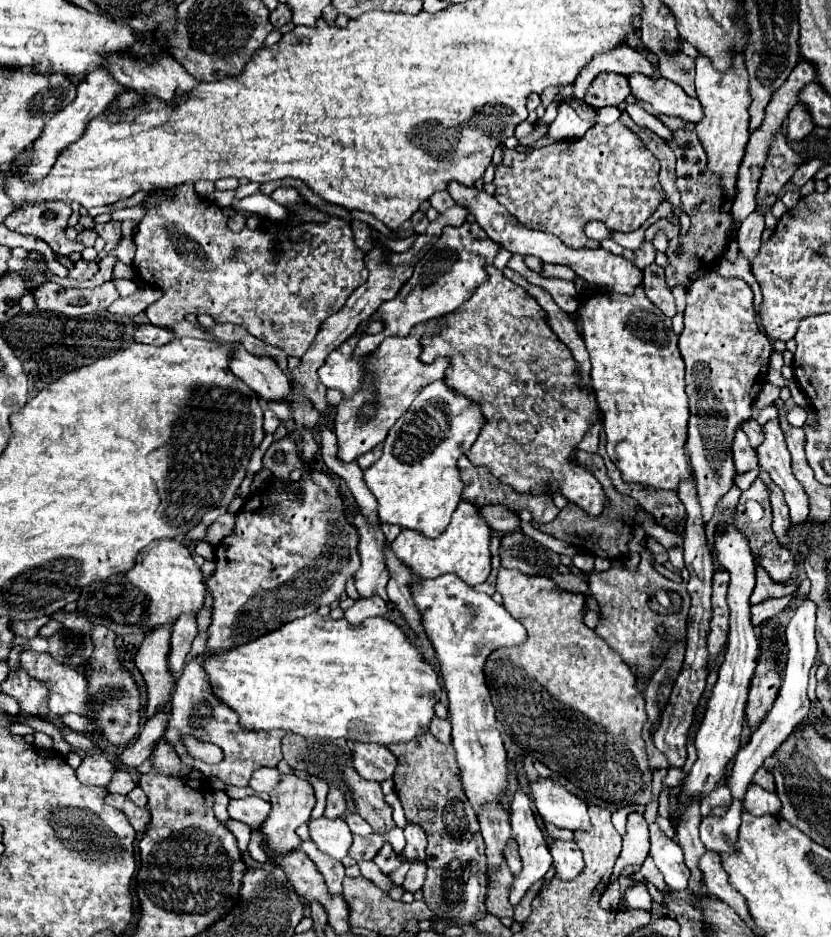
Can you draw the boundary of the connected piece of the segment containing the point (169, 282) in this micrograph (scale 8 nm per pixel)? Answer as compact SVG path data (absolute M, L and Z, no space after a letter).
M192 184L178 186L176 194L178 196L174 200L150 198L144 202L148 214L142 218L134 234L136 256L132 264L138 278L162 290L162 298L145 311L153 325L168 326L183 321L190 313L210 314L216 324L240 324L262 342L282 348L290 358L302 358L314 342L320 322L340 310L348 300L348 294L352 294L352 290L368 278L368 268L364 264L366 254L356 246L350 222L338 216L330 216L312 206L296 204L288 208L290 214L298 214L292 222L290 236L278 236L278 244L272 246L272 236L264 230L264 226L258 230L258 242L254 240L254 232L250 232L252 240L242 238L242 234L234 234L220 208L216 214L214 208L208 210L202 206L202 200L194 192Z

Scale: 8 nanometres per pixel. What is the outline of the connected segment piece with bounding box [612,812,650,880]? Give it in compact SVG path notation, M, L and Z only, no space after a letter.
M640 812L628 814L628 824L626 824L626 836L624 836L624 846L622 854L614 866L614 878L620 876L622 868L628 864L642 864L648 856L648 824Z

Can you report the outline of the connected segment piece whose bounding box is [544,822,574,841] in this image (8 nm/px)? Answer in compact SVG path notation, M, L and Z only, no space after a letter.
M544 822L544 826L547 829L548 835L551 838L561 839L561 840L566 840L566 841L574 840L573 831L563 829L563 828L558 828L555 825L547 823L547 822Z

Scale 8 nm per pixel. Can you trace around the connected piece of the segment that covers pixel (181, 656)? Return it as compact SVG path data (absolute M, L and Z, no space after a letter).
M182 614L176 622L174 622L174 632L172 632L172 648L170 648L170 670L178 676L184 668L184 660L190 652L192 640L196 638L198 628L196 628L196 618L192 618L192 614Z

